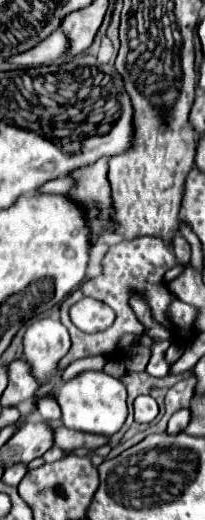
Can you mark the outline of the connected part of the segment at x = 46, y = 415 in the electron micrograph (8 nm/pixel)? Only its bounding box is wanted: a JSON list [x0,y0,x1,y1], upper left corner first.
[37,394,61,420]

